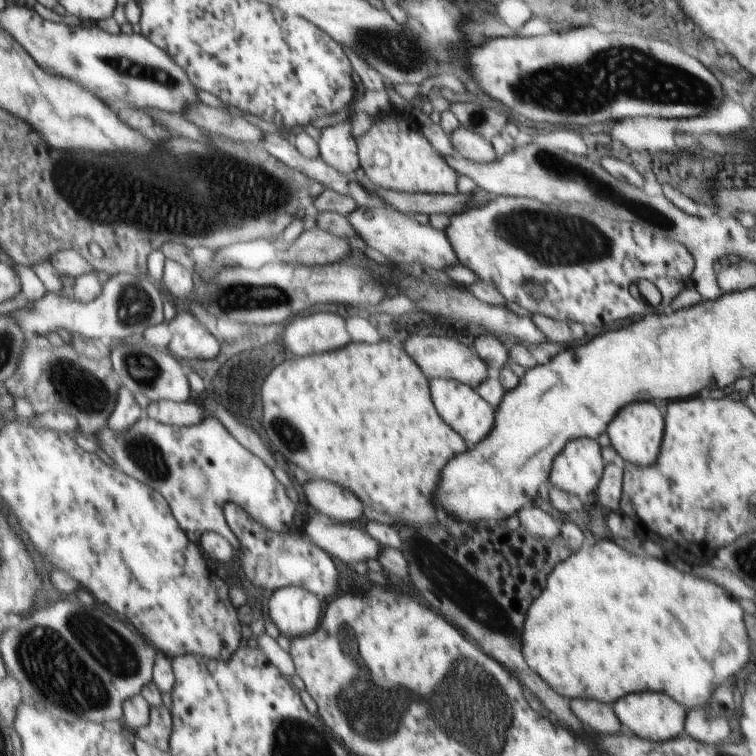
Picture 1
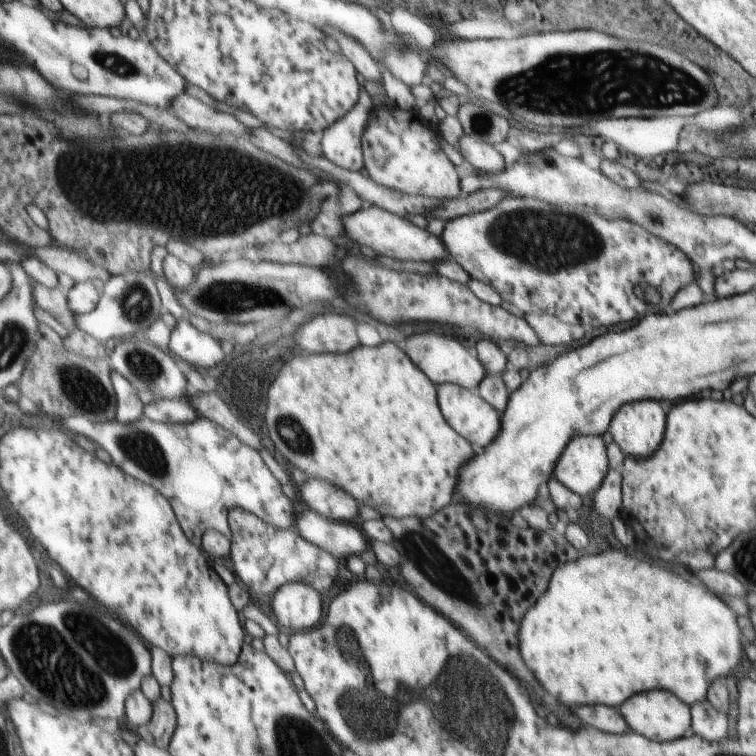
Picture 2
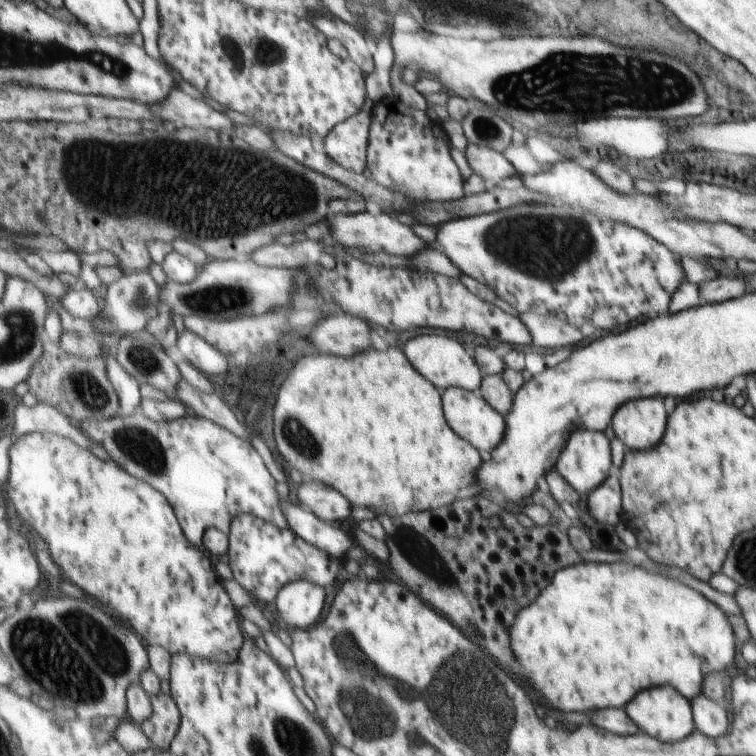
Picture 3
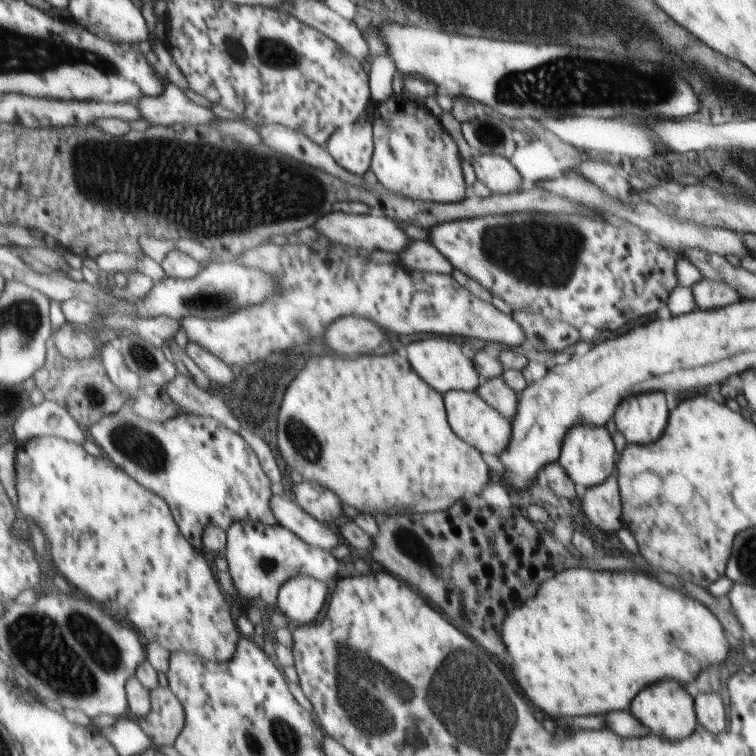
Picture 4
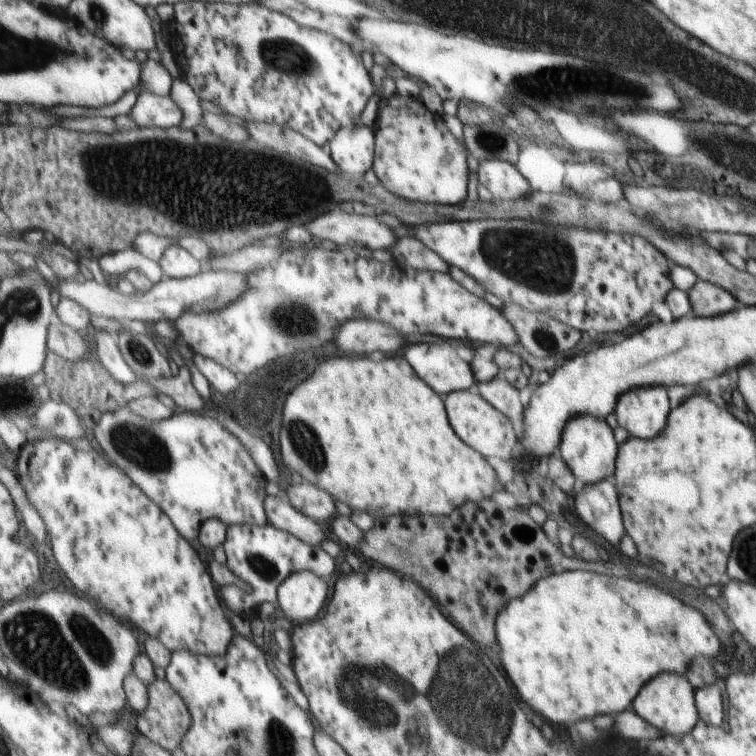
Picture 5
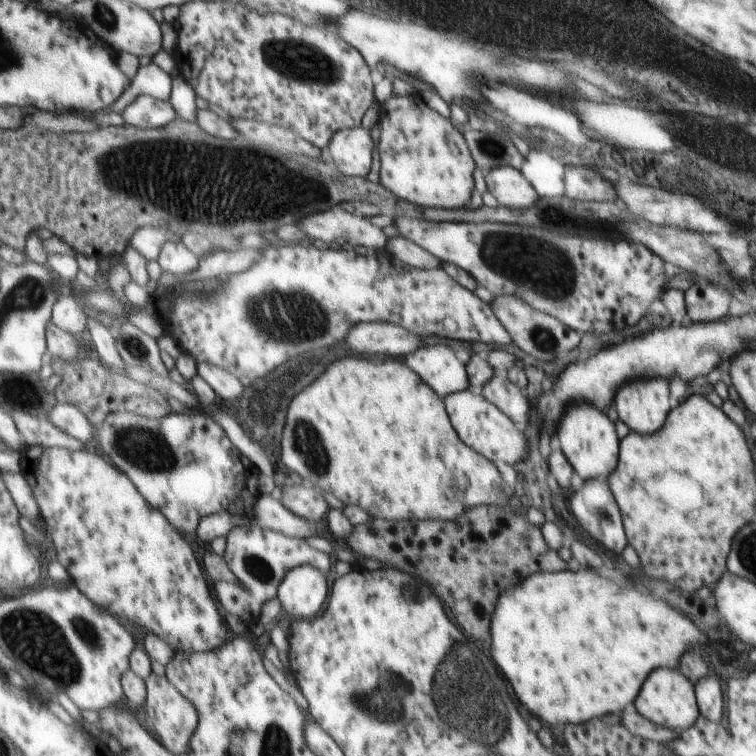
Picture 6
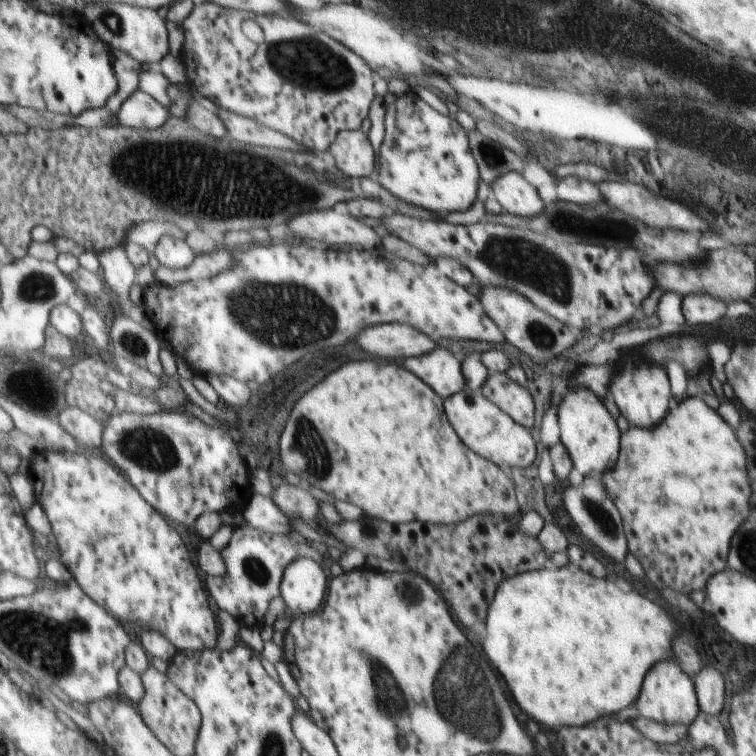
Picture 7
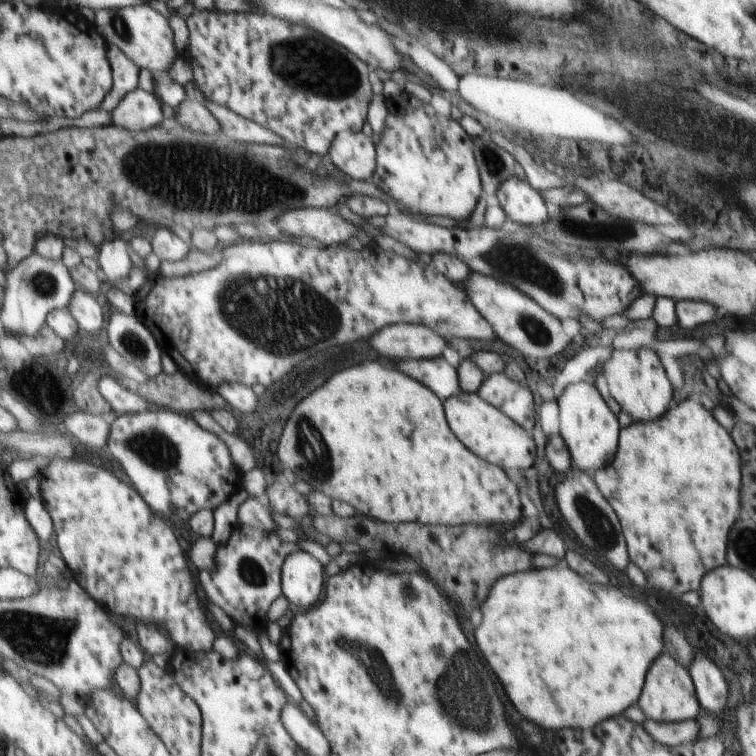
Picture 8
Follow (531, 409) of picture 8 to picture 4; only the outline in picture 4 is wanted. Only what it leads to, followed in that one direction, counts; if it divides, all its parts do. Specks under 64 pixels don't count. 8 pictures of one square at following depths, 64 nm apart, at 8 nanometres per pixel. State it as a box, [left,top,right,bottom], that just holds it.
[475,376,517,420]

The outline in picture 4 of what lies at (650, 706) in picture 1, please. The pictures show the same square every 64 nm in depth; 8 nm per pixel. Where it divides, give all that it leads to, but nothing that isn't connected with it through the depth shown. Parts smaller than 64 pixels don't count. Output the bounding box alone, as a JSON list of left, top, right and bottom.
[629,679,696,741]

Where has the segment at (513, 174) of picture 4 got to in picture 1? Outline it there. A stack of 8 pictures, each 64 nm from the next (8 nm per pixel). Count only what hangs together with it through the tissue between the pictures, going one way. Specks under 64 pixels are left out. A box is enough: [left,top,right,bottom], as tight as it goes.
[450,126,498,164]

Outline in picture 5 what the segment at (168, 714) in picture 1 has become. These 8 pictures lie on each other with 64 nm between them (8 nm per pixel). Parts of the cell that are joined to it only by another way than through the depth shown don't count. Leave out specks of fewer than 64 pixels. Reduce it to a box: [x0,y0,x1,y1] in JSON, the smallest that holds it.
[136,677,192,750]

